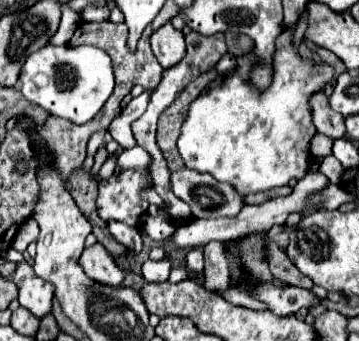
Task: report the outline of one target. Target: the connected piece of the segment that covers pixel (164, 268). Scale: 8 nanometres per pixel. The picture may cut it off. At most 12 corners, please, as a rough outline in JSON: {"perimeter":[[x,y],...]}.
{"perimeter":[[146,260],[142,277],[146,282],[166,282],[170,260]]}

